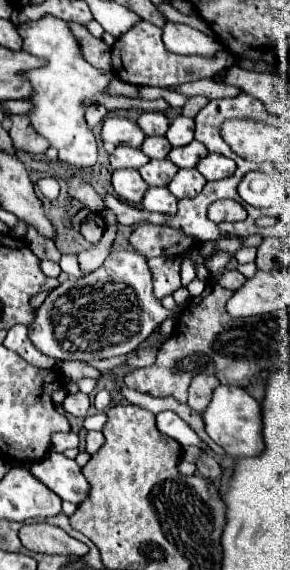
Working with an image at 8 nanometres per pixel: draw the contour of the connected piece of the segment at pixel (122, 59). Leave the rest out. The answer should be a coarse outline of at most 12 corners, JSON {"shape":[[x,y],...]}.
{"shape":[[140,20],[112,46],[114,74],[170,88],[234,64],[228,50],[180,56]]}

